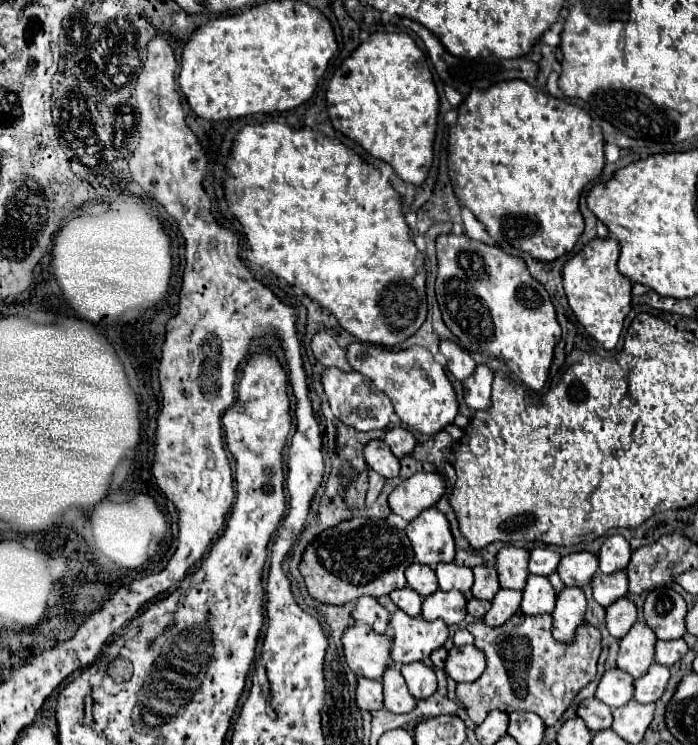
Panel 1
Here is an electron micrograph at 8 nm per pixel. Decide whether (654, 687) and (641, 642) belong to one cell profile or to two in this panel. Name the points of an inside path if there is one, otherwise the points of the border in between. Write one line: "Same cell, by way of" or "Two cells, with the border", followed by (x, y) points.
Two cells, with the border (635, 680), (639, 679), (640, 677), (644, 677), (644, 675), (648, 672), (649, 666), (655, 662)

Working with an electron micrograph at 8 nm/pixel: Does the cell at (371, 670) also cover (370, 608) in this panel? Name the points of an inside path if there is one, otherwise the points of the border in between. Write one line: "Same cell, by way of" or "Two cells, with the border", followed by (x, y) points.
Two cells, with the border (355, 622), (365, 623), (366, 625), (369, 625), (369, 628), (373, 629), (373, 632), (379, 634), (386, 634), (388, 631), (390, 631)

